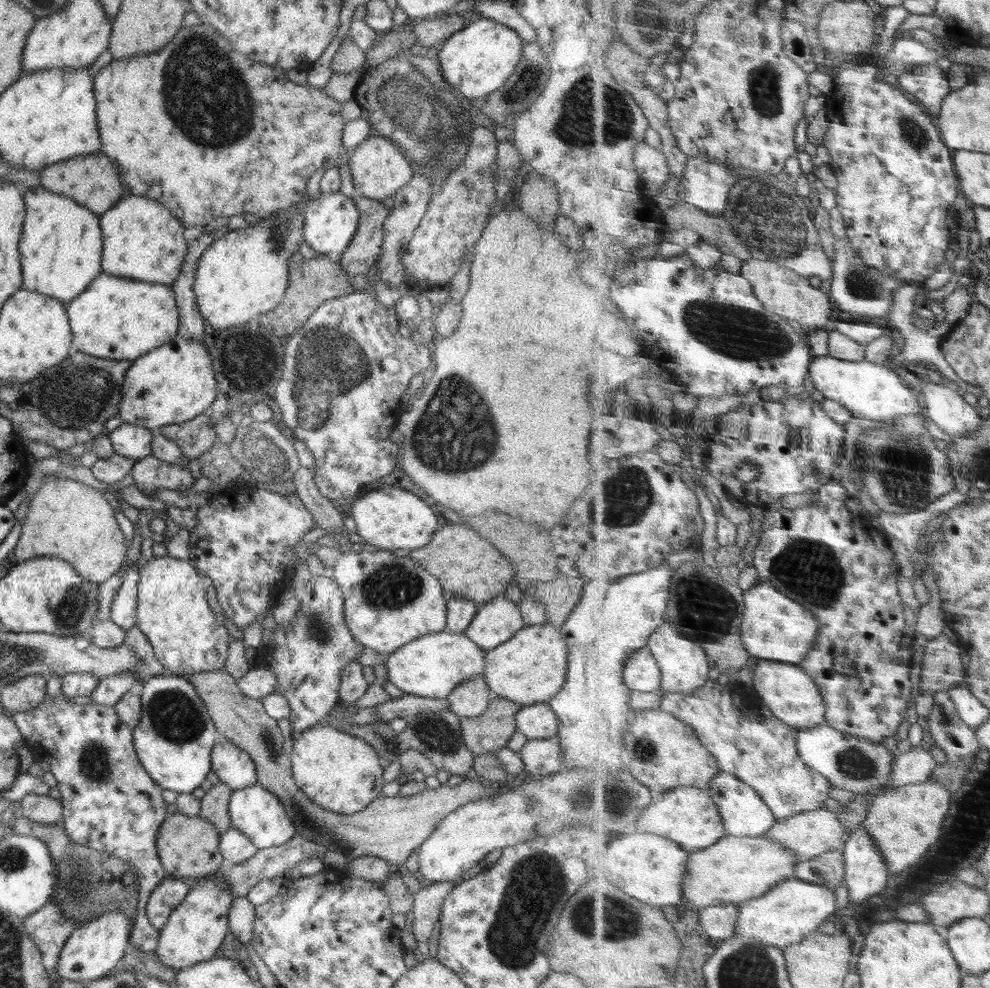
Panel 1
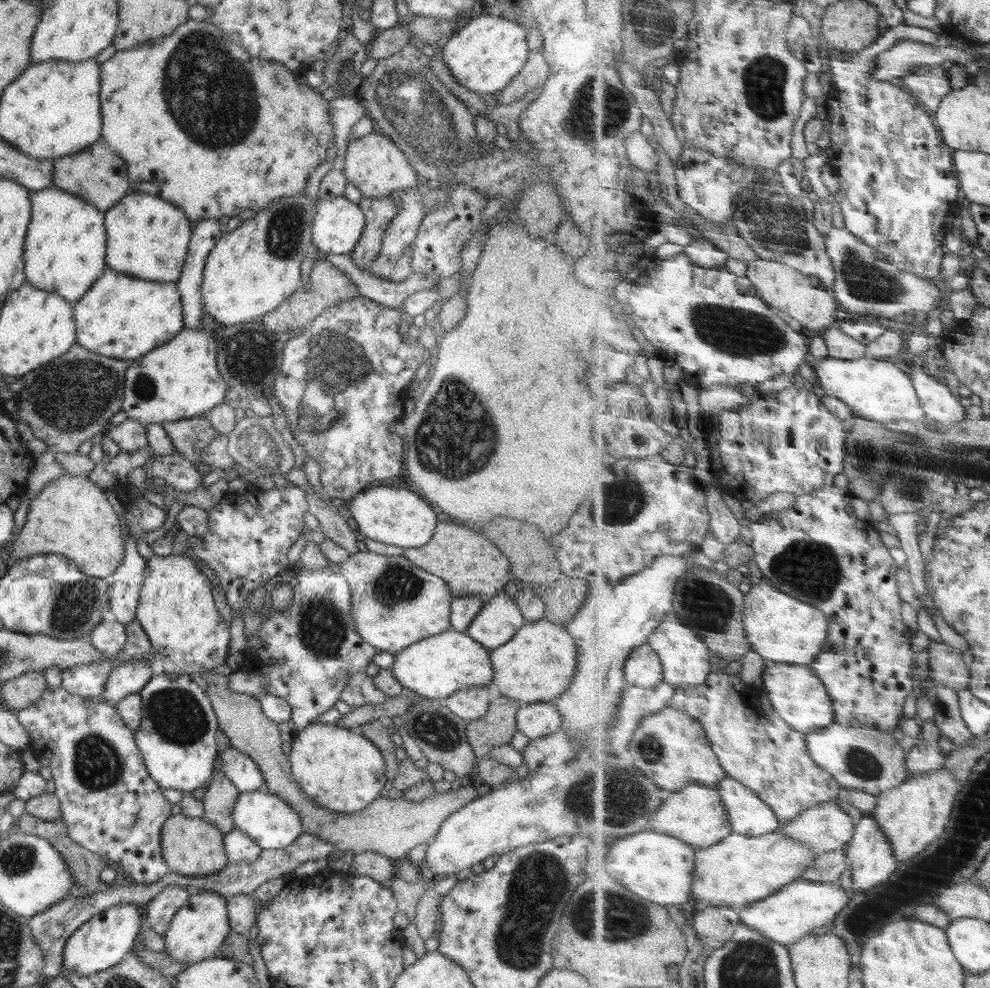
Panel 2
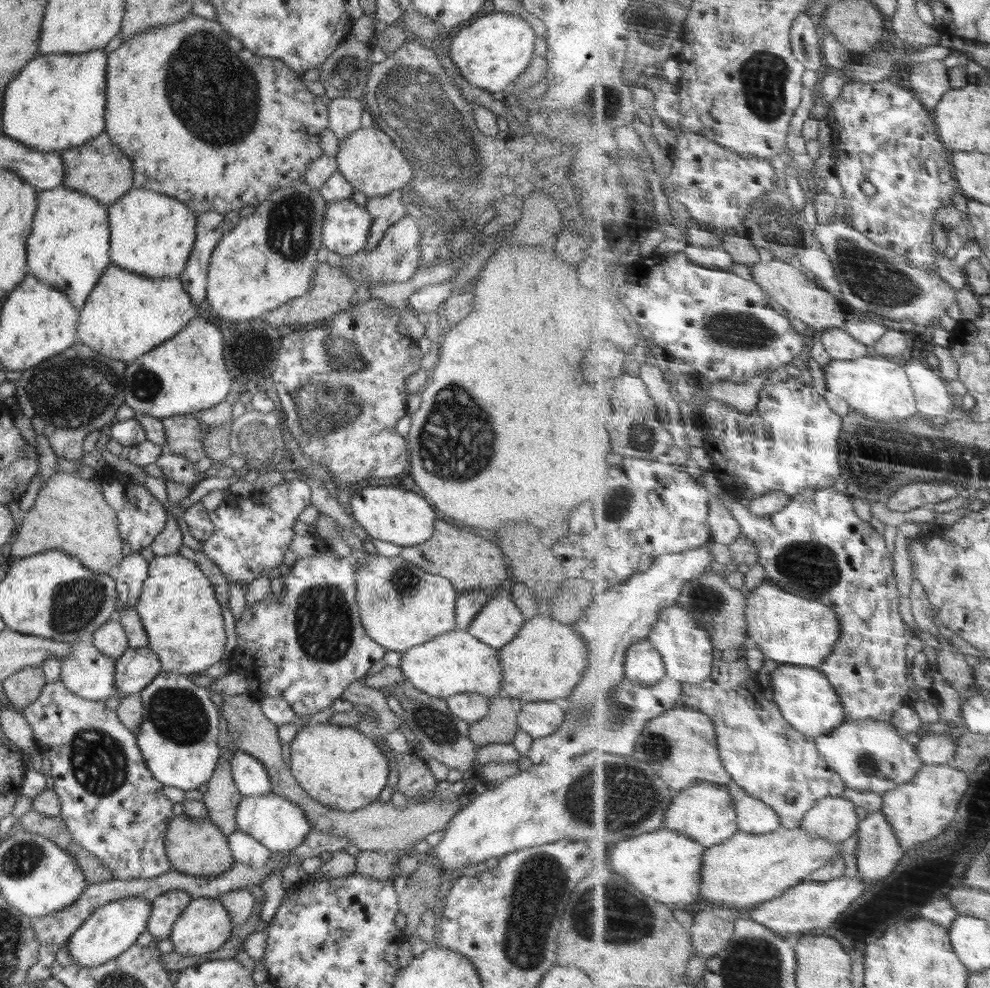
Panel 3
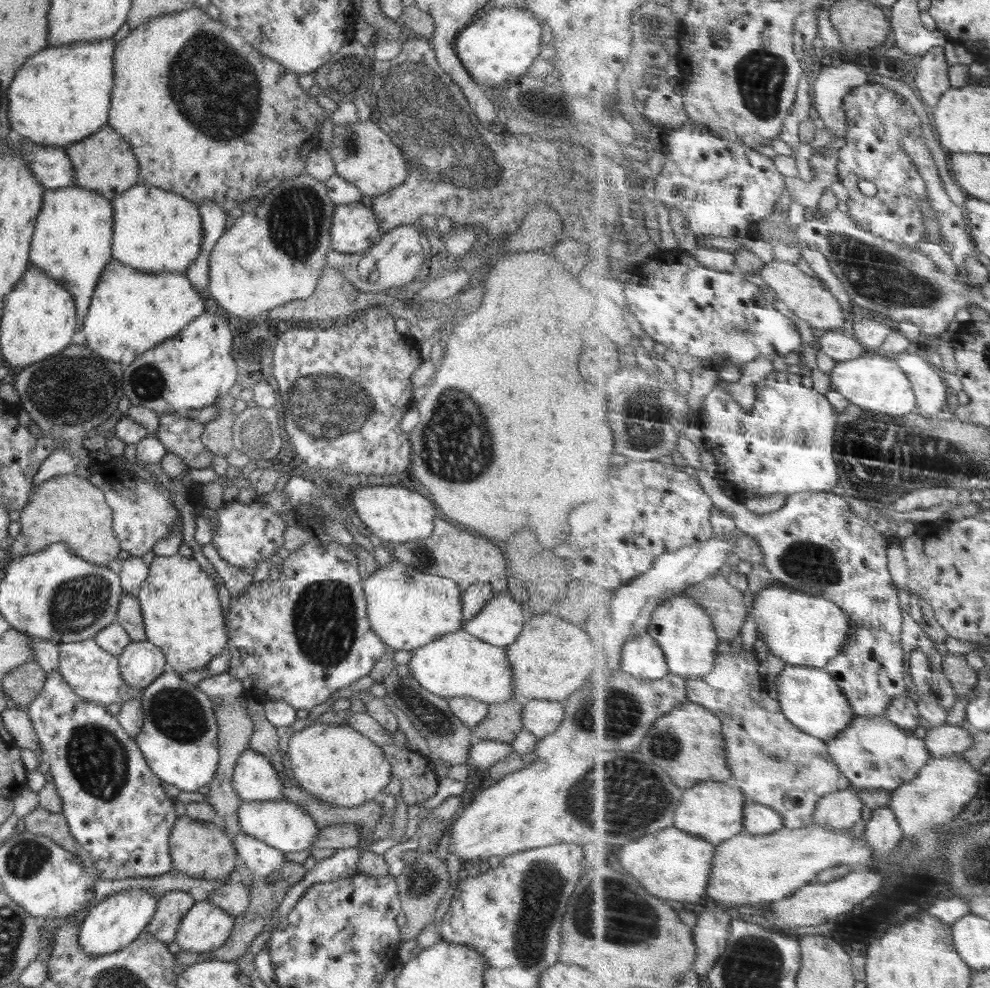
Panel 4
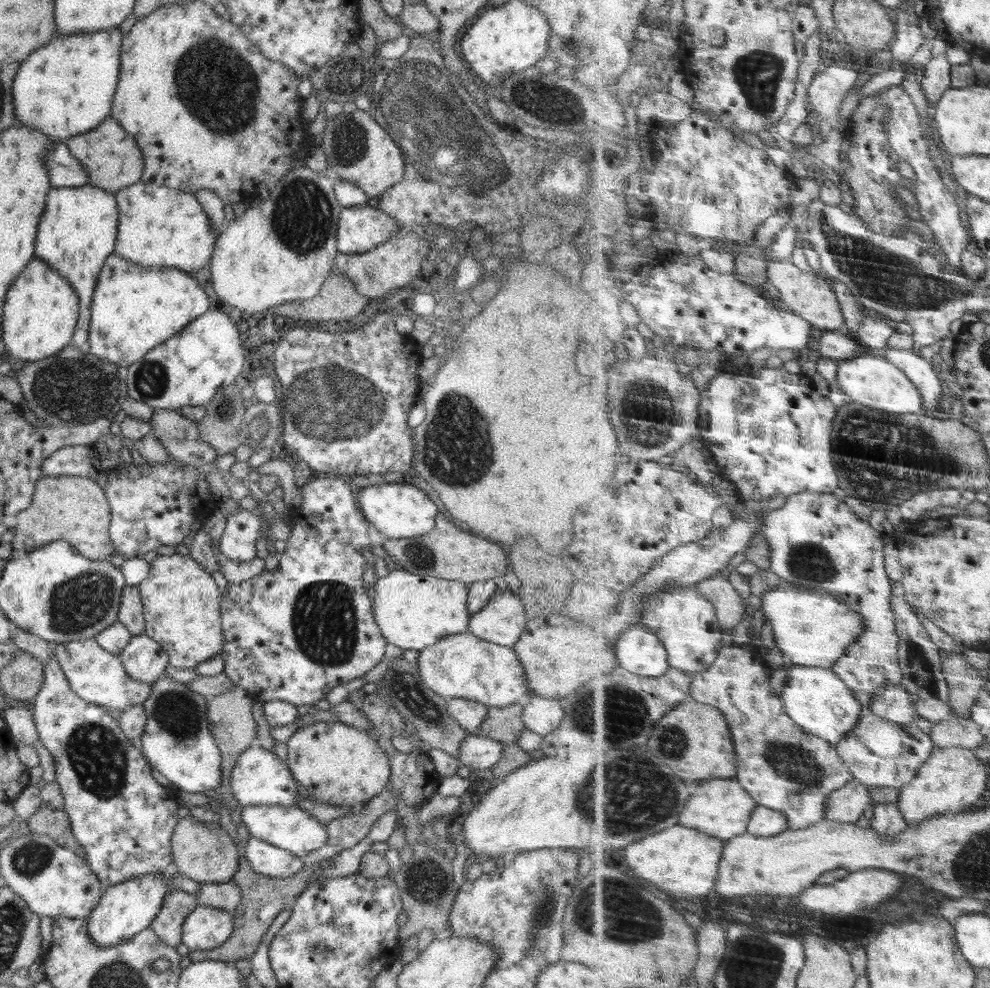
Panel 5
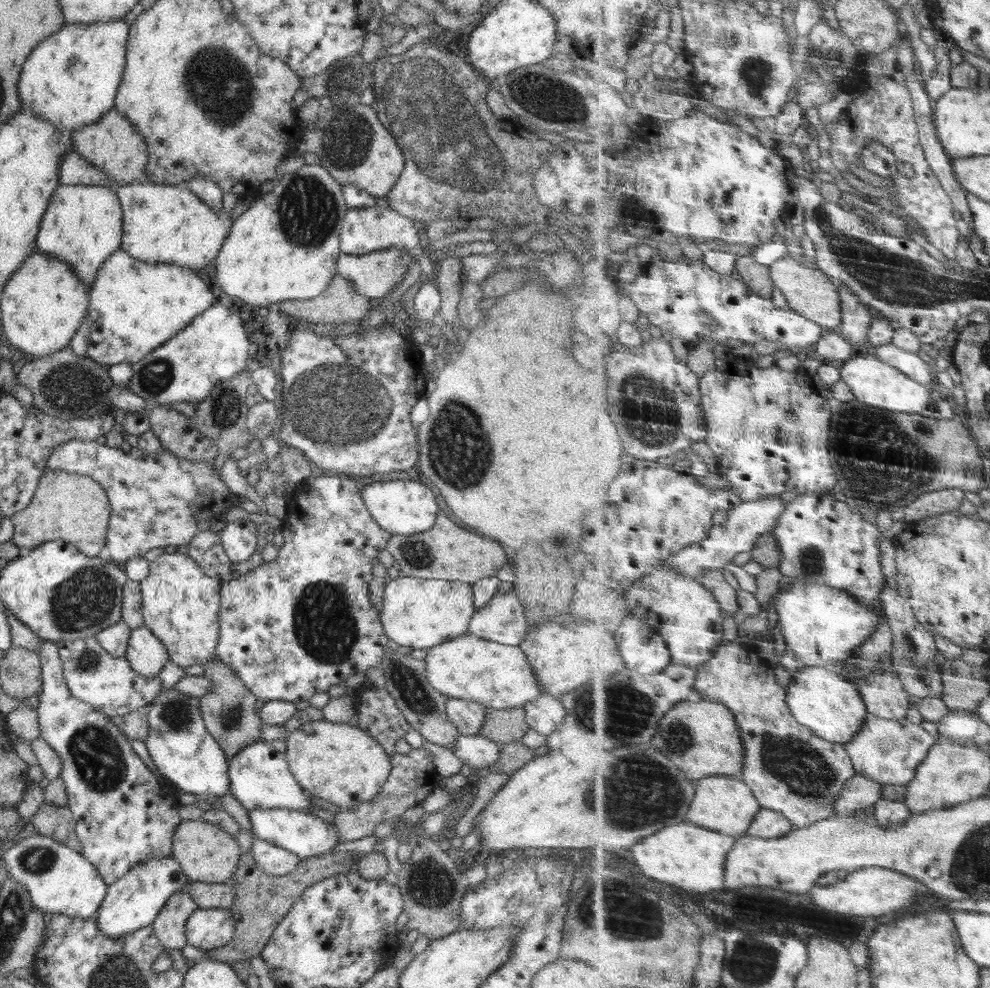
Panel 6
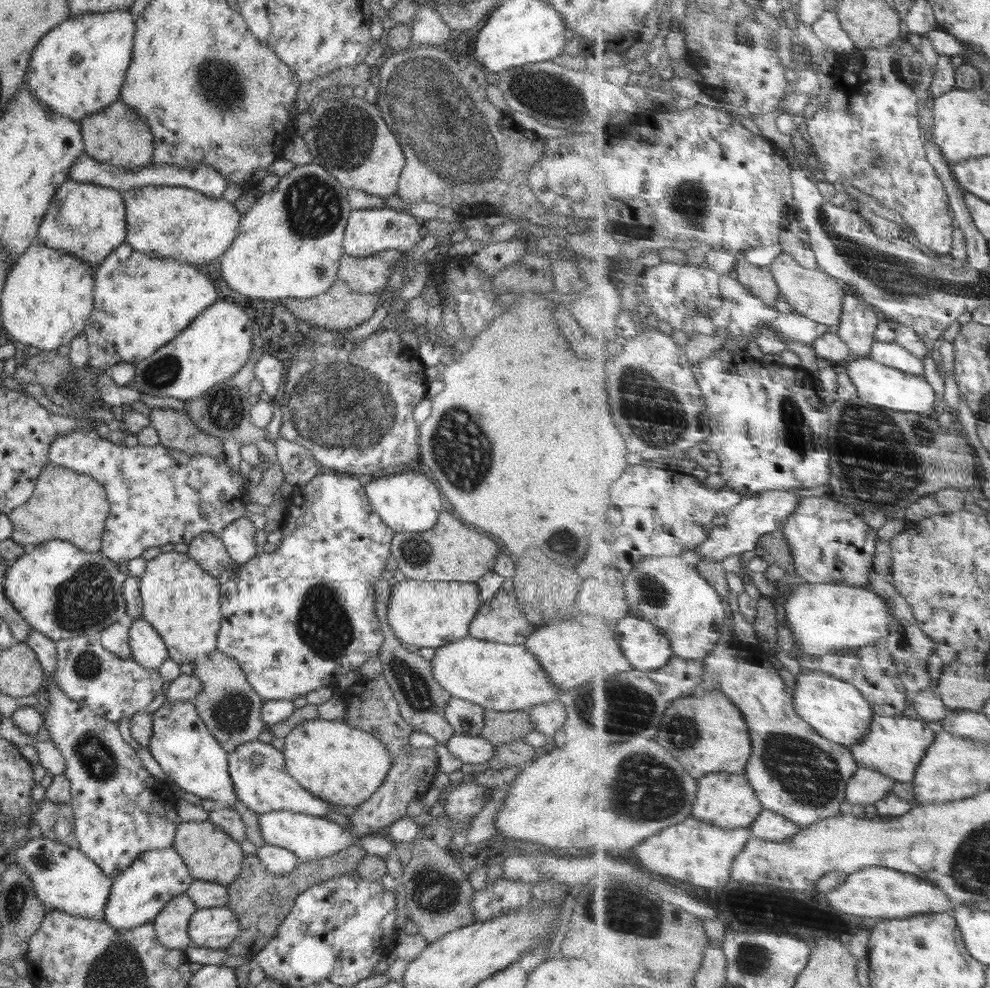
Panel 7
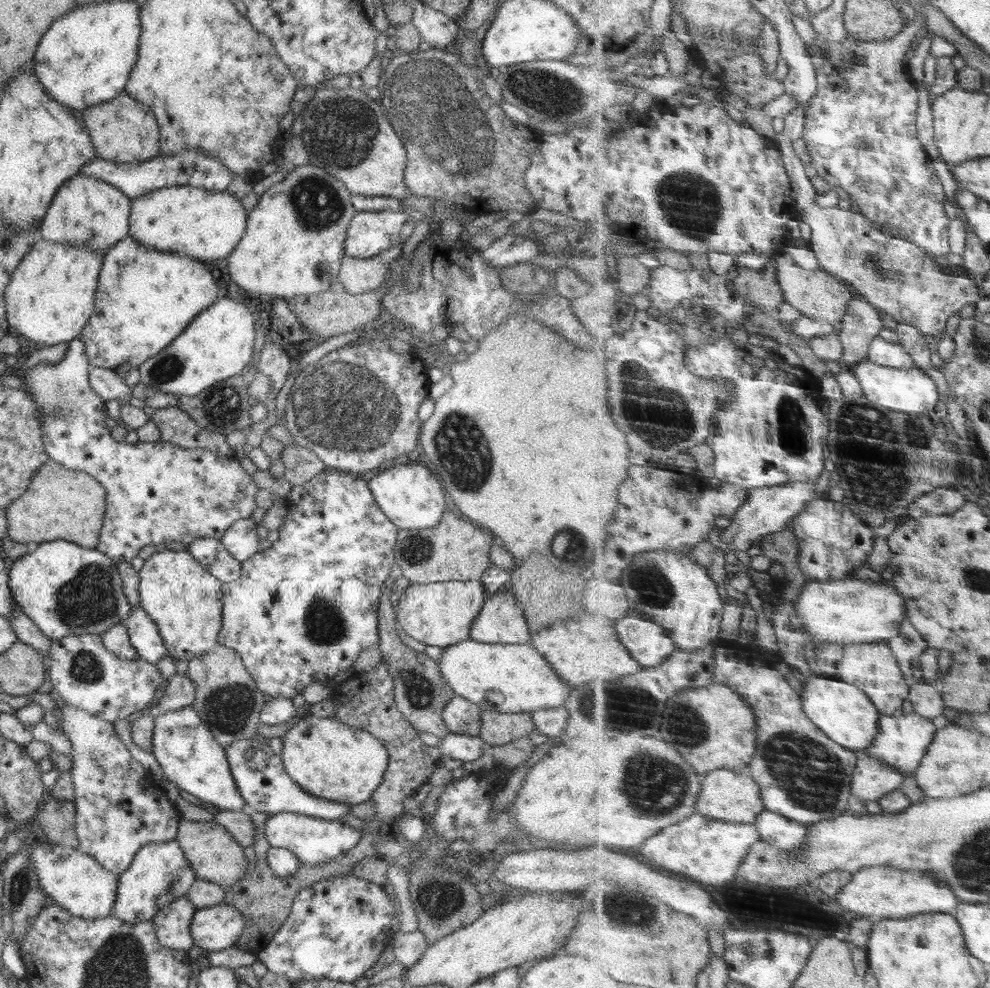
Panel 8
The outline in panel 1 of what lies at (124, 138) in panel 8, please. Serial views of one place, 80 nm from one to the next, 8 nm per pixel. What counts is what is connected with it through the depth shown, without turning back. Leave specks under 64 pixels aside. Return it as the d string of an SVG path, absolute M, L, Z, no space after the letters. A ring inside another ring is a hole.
M100 151L98 154L76 156L56 162L41 170L39 186L74 199L78 204L89 208L94 214L104 214L124 196L124 187L120 182L120 169L114 161Z

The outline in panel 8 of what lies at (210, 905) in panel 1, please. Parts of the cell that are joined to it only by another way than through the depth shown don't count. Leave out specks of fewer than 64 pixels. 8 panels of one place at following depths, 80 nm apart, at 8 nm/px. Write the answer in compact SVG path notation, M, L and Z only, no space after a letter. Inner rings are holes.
M231 904L196 909L189 926L194 945L204 951L218 952L234 947L244 930L243 914Z

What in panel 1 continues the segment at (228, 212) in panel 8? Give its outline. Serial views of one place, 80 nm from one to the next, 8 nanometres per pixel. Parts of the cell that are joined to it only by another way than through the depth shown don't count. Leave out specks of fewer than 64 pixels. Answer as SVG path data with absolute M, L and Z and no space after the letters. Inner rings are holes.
M124 195L120 200L99 215L102 229L102 273L154 284L170 285L180 274L185 254L187 253L184 239L184 225L163 204L145 196Z

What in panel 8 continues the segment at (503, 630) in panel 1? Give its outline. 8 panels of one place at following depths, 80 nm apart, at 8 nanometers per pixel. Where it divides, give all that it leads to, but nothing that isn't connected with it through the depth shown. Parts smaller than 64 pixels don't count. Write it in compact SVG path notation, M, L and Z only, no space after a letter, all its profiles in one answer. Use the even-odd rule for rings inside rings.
M496 592L487 596L472 623L469 638L486 644L526 644L532 631L521 604L508 594Z

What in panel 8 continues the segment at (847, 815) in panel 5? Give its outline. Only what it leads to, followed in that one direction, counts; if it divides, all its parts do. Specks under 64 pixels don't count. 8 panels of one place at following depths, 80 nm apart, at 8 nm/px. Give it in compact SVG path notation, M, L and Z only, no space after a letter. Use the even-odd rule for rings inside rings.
M860 750L856 754L859 765L856 767L852 792L860 798L879 801L892 791L900 789L911 776L880 759L864 755Z

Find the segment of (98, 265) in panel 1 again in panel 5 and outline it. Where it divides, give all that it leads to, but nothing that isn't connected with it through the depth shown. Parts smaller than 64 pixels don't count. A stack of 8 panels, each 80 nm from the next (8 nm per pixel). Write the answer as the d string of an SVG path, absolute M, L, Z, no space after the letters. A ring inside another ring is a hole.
M90 184L79 186L79 187L51 187L46 196L46 206L44 207L43 213L40 217L40 222L38 225L38 230L35 238L35 247L34 247L34 256L33 258L40 258L40 261L44 261L46 265L50 265L62 278L67 280L67 283L76 291L76 294L79 298L79 317L77 320L77 325L74 329L73 337L71 338L70 344L74 345L76 348L80 348L83 351L88 350L89 342L88 342L88 329L90 324L91 317L91 300L94 294L94 289L96 288L96 283L99 277L100 270L106 262L106 259L113 254L115 249L115 242L117 237L117 229L118 226L118 207L115 199L115 195L111 192L106 192L97 186L92 186Z

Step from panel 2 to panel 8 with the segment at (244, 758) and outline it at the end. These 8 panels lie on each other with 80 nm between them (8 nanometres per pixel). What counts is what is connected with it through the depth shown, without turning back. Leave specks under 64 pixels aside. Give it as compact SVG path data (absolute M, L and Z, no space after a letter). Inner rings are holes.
M253 737L246 740L237 740L230 744L228 749L224 749L234 782L236 782L240 796L244 798L249 811L266 812L272 815L278 813L298 813L327 821L343 820L344 817L350 815L350 804L342 804L327 798L320 798L310 794L308 791L302 790L302 787L298 786L285 771L281 756L272 753L269 751L269 748L265 748L268 756L270 756L270 761L266 768L263 771L252 770L248 766L246 754L248 754L248 750L260 750L262 748L265 747L256 737Z

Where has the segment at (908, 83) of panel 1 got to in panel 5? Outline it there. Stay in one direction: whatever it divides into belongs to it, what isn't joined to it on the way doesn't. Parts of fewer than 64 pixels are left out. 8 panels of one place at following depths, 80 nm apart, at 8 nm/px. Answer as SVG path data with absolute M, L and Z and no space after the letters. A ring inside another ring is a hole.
M937 37L932 44L933 55L925 66L922 81L925 95L932 104L936 105L940 99L953 87L954 65L948 57L949 43L946 39Z

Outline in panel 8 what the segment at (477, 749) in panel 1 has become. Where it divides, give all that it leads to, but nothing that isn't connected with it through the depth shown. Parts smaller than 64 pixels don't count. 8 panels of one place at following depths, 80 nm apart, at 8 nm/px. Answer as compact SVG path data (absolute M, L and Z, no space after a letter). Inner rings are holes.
M481 711L481 731L478 737L480 737L485 744L489 744L492 747L493 744L496 746L502 746L514 738L522 738L522 736L528 736L532 732L535 732L535 724L533 718L529 713L524 711L519 713L501 713L498 711Z

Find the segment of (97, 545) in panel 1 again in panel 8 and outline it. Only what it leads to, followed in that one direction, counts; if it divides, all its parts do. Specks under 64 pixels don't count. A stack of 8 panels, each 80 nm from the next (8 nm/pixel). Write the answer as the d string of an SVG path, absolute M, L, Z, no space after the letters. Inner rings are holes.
M49 458L32 477L26 493L6 507L7 536L27 546L66 539L80 547L96 549L103 525L105 499L105 489L92 476L68 470Z

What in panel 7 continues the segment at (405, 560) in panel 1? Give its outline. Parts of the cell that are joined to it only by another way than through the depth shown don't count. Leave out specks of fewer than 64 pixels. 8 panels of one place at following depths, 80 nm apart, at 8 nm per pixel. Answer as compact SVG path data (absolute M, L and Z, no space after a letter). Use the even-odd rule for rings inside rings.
M412 579L393 582L388 604L388 624L393 633L404 643L419 646L419 648L435 648L460 640L469 635L469 626L478 608L483 604L478 598L477 583L456 581L424 582Z

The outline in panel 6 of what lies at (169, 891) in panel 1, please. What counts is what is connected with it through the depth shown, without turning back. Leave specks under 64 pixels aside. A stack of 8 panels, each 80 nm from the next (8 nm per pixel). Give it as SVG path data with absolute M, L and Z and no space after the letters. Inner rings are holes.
M185 891L175 892L168 898L151 924L164 948L181 950L187 945L185 924L197 908L197 904Z

